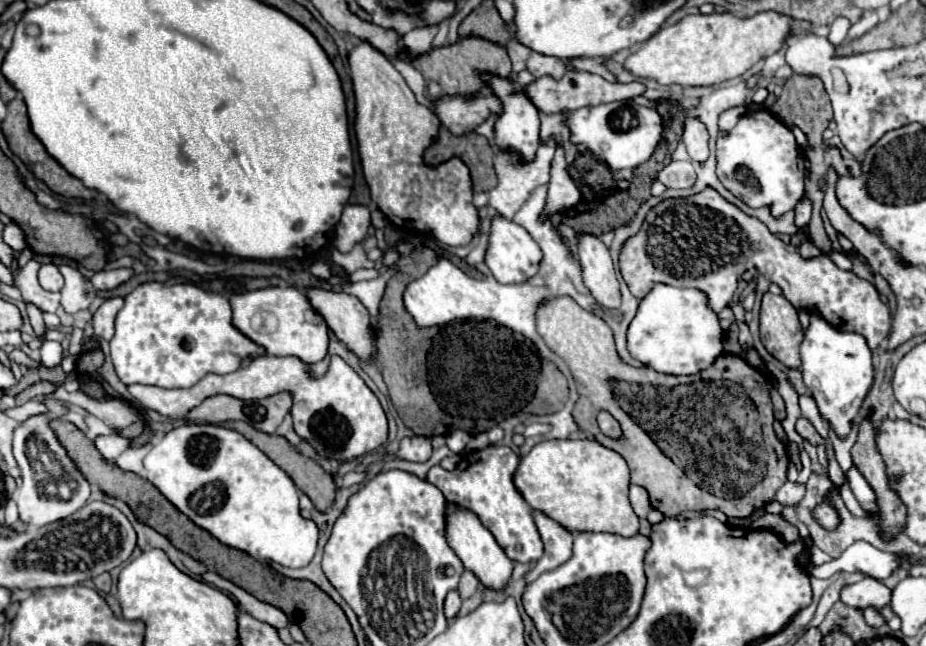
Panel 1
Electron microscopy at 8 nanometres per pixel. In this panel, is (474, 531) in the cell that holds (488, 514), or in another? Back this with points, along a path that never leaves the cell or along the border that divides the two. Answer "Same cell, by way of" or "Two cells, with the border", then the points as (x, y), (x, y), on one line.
Two cells, with the border (448, 504), (456, 505), (461, 509), (474, 513), (479, 518), (479, 521), (493, 534), (493, 537), (499, 542), (507, 557), (510, 557), (514, 562)

